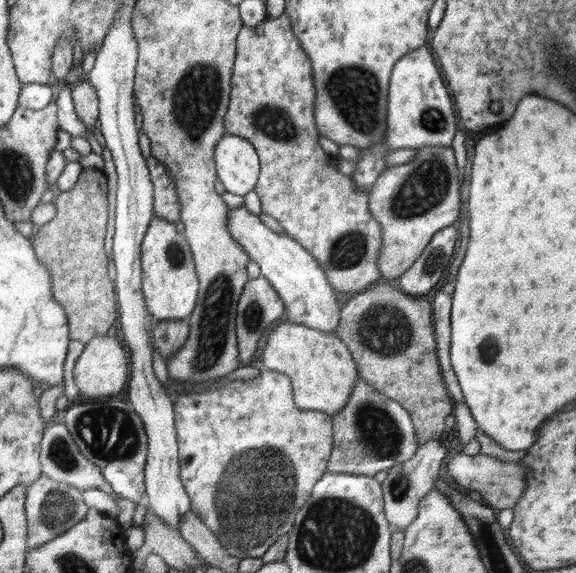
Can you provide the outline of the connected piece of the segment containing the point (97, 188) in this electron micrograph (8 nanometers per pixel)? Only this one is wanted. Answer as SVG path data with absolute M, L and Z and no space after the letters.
M85 167L82 169L81 175L79 175L78 180L75 182L75 185L66 192L61 192L58 195L55 201L52 201L55 209L56 214L55 217L51 221L48 221L45 225L40 226L39 231L37 234L31 237L30 242L32 243L32 248L34 249L35 256L37 256L37 260L41 262L47 269L48 272L51 274L51 287L52 287L52 294L55 298L57 303L60 303L65 310L67 319L68 319L68 328L69 328L69 337L70 339L77 339L77 341L81 341L81 343L86 344L93 339L96 335L99 337L103 337L107 334L107 330L111 329L115 321L117 321L118 317L118 303L116 298L116 291L114 282L109 278L109 271L107 270L108 265L108 257L105 253L105 246L104 245L104 237L106 234L106 227L107 227L107 210L108 210L108 203L107 203L107 176L103 173L102 170L98 170L97 168L93 167Z

